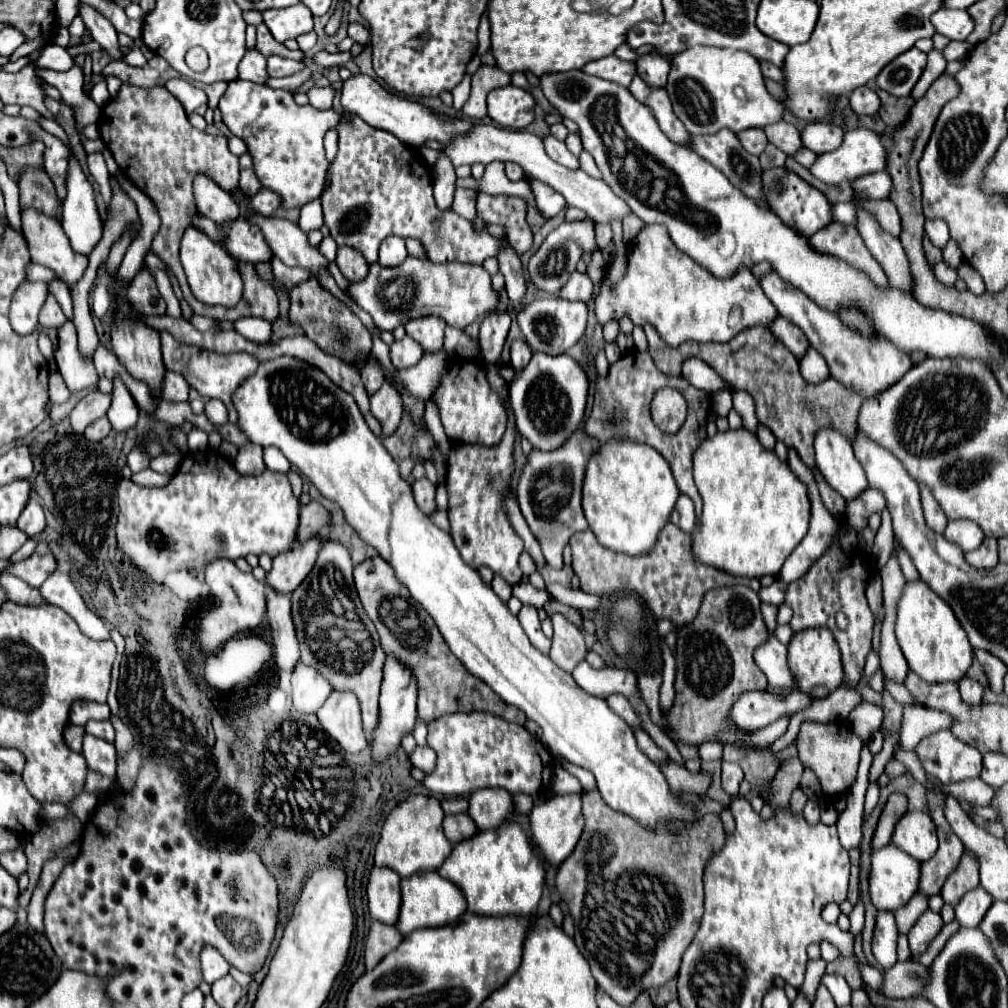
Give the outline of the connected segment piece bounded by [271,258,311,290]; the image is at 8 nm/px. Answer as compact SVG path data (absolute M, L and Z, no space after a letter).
M273 258L271 264L273 264L273 274L275 274L275 278L277 278L287 290L290 290L291 286L295 286L295 284L299 284L299 282L303 282L303 280L307 280L307 278L311 276L309 270L305 270L305 268L301 268L301 266L285 266L279 258Z

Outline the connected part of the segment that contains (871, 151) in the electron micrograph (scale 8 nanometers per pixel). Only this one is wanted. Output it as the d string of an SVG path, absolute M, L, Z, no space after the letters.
M855 128L855 130L847 130L845 132L845 140L843 144L827 154L821 154L815 164L811 166L813 176L817 176L819 180L827 182L827 184L839 184L841 180L857 180L865 174L873 174L877 170L887 170L887 148L883 144L883 134L869 130L869 128Z

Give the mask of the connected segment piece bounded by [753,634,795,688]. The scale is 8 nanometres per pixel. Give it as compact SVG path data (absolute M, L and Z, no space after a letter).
M773 634L765 646L759 646L753 658L773 688L795 688L793 674L787 666L787 646L781 644Z

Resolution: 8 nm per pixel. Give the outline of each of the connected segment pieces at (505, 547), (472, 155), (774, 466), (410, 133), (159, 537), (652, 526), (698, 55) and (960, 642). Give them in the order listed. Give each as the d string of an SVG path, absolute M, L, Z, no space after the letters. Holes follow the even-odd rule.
M505 400L509 414L507 432L497 446L477 446L465 442L453 442L447 462L447 492L449 492L449 534L461 554L461 558L471 566L487 566L493 574L507 580L511 586L523 576L517 558L523 552L523 542L511 528L507 514L501 506L503 490L511 486L509 478L513 472L513 440L515 440L515 420Z
M473 124L473 130L469 134L461 134L461 138L453 138L453 142L449 142L449 146L443 148L445 156L451 160L451 164L455 168L459 168L461 164L491 164L495 160L501 162L515 162L525 170L525 176L539 180L543 184L549 184L553 190L561 192L567 200L569 206L581 208L589 218L593 218L595 222L613 222L613 220L623 220L625 216L633 214L627 206L627 202L623 198L619 198L617 194L613 194L613 190L603 182L603 180L595 180L589 174L585 174L583 170L569 170L557 162L553 162L539 136L527 132L527 130L507 130L495 124Z
M745 428L739 430L727 430L727 432L717 432L713 438L707 438L693 454L693 476L695 476L695 484L699 488L699 494L703 498L703 514L701 514L701 528L695 528L693 532L693 554L699 562L703 564L713 564L715 568L721 568L725 572L737 574L737 576L751 576L751 578L761 578L765 574L779 574L785 558L793 552L793 548L803 540L803 536L807 534L809 528L809 520L811 520L811 500L807 494L807 486L793 474L793 470L787 466L787 462L783 462L775 450L767 450L761 446L761 442L757 440L757 436Z
M353 74L349 80L343 82L343 90L341 90L341 106L347 112L355 112L359 114L367 124L371 124L373 128L379 130L387 130L391 134L395 134L399 140L403 140L409 146L423 146L427 140L439 140L443 146L451 140L451 136L465 132L471 128L471 122L461 120L461 118L453 118L451 122L443 122L441 118L433 116L429 110L425 110L425 106L411 102L407 98L401 98L389 90L385 90L377 80L373 80L367 74Z
M203 450L203 452L195 452L195 454L189 454L185 456L185 460L181 462L177 474L171 478L171 482L163 488L147 488L147 486L139 486L135 484L133 480L127 480L123 478L119 482L119 518L117 518L117 542L119 542L119 548L141 568L145 570L153 580L157 582L163 582L165 580L165 574L171 572L171 570L197 570L197 568L203 568L205 564L209 564L211 560L215 558L221 558L221 556L227 556L231 560L237 560L241 556L247 556L247 554L269 554L269 556L277 556L277 554L283 554L283 552L289 552L295 544L301 544L297 540L297 528L299 528L299 500L293 496L291 492L291 486L289 486L289 480L285 474L281 472L271 472L271 470L265 470L263 474L259 476L243 476L239 474L233 464L227 464L229 460L223 458L217 450Z
M609 440L601 444L599 452L587 464L585 484L583 484L583 512L589 522L589 528L595 532L597 540L607 546L609 550L623 552L629 556L647 554L653 550L653 542L657 542L657 534L669 522L669 514L681 492L677 490L673 470L657 450L645 444L635 444L631 440Z
M691 46L689 50L683 50L681 54L671 56L671 72L667 82L667 92L673 102L673 110L677 118L685 124L689 134L715 134L721 128L729 128L733 132L741 132L745 128L763 128L769 122L753 122L753 120L781 120L783 106L777 102L763 84L763 74L759 68L759 60L753 58L747 52L731 50L731 48L713 48L713 46ZM735 88L741 88L747 98L741 100L735 96Z
M923 580L905 584L897 608L895 634L909 668L925 682L957 682L971 666L973 648L969 646L965 630L961 630L961 624L957 622L957 616L949 604L933 594L933 590Z

